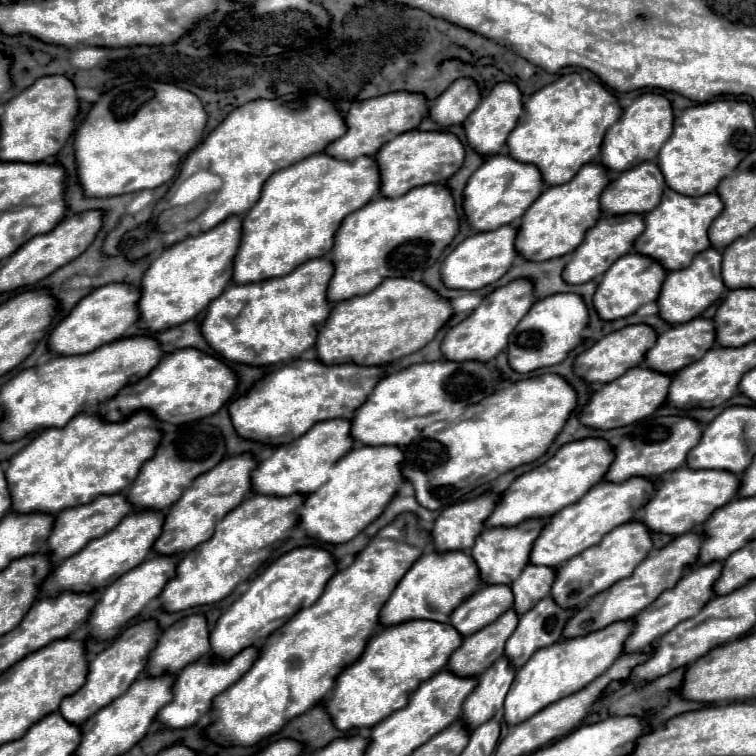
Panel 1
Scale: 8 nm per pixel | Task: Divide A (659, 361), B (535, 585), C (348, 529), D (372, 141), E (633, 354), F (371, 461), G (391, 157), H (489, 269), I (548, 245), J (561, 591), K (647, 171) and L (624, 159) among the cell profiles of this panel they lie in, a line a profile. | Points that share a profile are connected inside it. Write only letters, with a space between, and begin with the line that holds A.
A
B
C F
D
E
G
H
I
J
K
L

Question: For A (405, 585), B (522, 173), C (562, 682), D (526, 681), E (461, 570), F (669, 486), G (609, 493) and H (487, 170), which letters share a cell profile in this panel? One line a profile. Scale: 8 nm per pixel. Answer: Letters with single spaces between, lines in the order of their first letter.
A E
B H
C D
F
G

